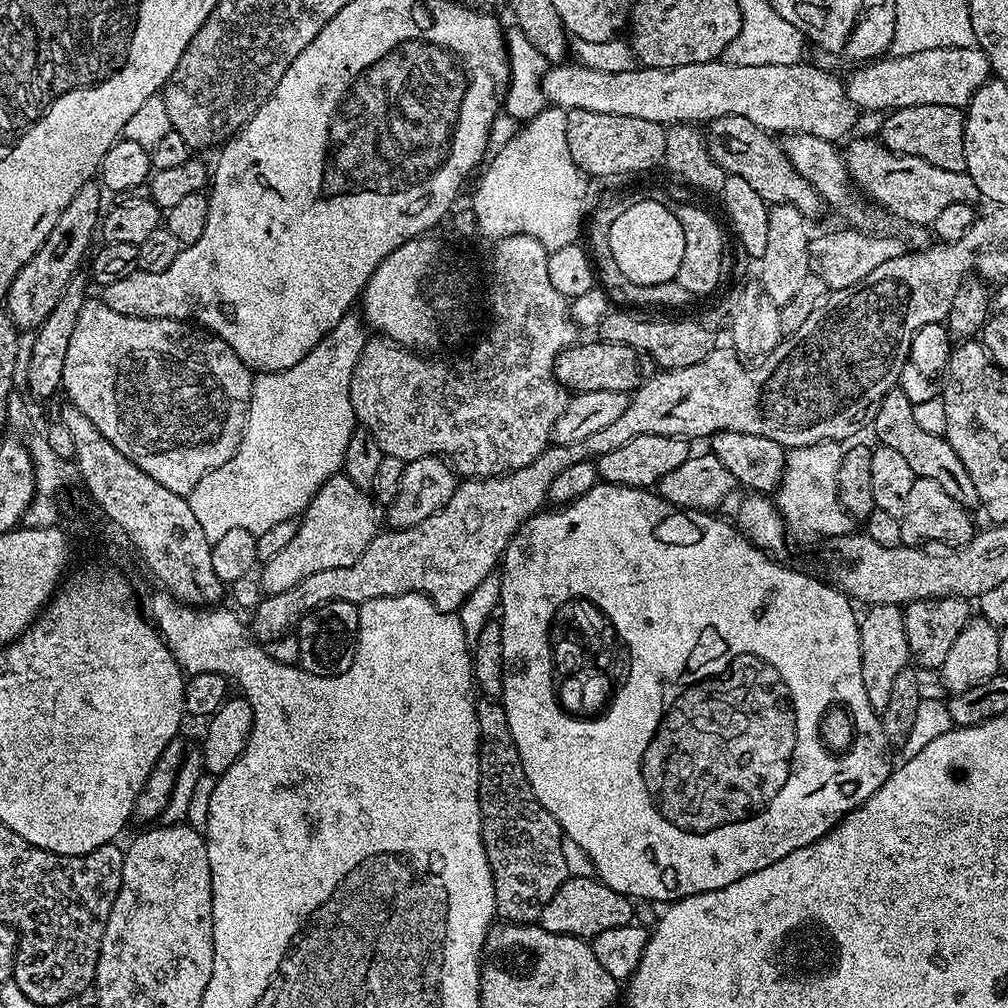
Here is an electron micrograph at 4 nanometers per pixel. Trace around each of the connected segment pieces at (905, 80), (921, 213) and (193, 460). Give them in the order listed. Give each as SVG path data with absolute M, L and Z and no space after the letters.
M939 48L938 50L918 50L918 54L905 56L889 55L875 62L865 63L849 80L846 80L846 99L853 108L868 112L887 114L906 106L954 106L967 109L970 98L990 79L990 69L986 54L979 48Z
M876 138L851 140L847 141L848 149L845 147L842 152L851 183L861 193L864 191L863 195L869 201L872 199L878 207L885 208L890 215L908 224L931 226L934 218L938 218L946 206L975 205L981 199L978 186L974 186L965 171L942 170L922 158L890 150Z
M90 298L82 306L82 314L78 314L78 323L74 326L73 336L70 337L70 346L66 349L66 366L62 366L62 378L64 379L63 391L65 393L68 391L67 399L78 410L82 410L82 414L86 414L86 418L90 418L94 426L98 426L100 433L119 452L126 454L126 458L130 458L134 466L150 474L154 482L162 482L166 490L174 490L174 494L188 497L194 490L194 486L198 486L198 482L202 482L202 478L210 474L210 470L222 466L222 462L230 462L230 458L238 450L244 433L244 423L248 417L248 403L252 397L254 372L253 369L244 365L242 358L238 358L238 354L234 354L234 350L230 350L226 342L222 342L222 338L218 338L207 328L199 327L187 320L134 318L126 314L118 314L118 310L110 310L110 306L106 306L103 299Z

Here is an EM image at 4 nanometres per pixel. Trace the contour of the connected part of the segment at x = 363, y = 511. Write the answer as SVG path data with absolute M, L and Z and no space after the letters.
M343 474L331 476L299 517L290 543L279 554L274 554L274 558L263 561L261 572L258 572L261 589L273 596L282 590L290 590L290 586L298 586L302 578L310 578L310 574L318 570L334 570L358 562L362 550L370 546L378 531L376 511L377 505L365 489L354 486L354 482Z

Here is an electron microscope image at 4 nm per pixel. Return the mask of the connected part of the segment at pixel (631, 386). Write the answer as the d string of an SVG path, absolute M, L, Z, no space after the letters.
M577 342L558 354L552 367L557 382L569 393L589 392L590 390L618 390L629 394L641 388L658 369L648 353L639 352L621 344L583 344Z

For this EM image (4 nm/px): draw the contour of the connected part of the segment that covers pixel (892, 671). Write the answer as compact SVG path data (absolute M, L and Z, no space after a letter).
M874 604L865 612L868 613L859 617L862 686L866 686L866 698L870 698L870 706L879 714L890 703L894 678L898 678L901 670L910 664L904 608L898 604Z

